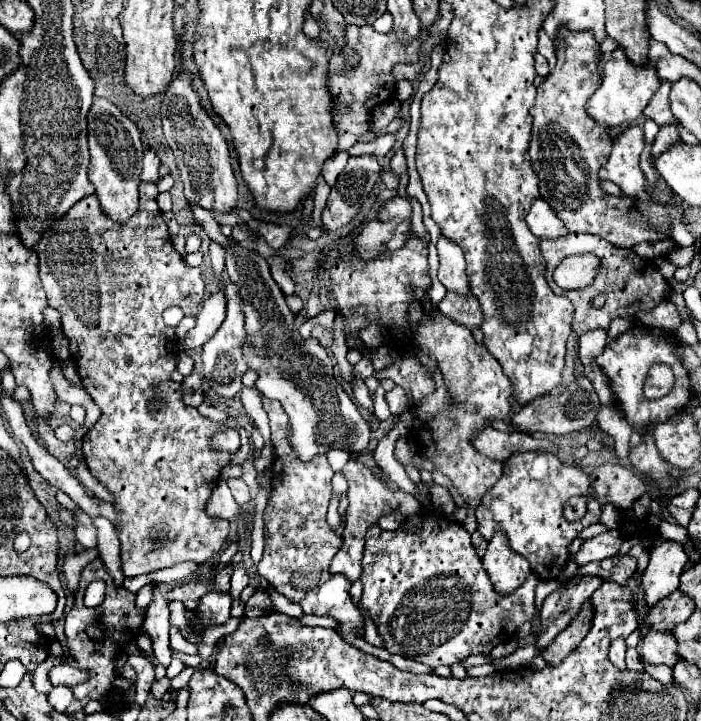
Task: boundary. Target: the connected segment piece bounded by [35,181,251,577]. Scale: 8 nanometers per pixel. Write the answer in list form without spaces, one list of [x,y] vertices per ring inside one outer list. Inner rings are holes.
[[[141,181],[139,211],[125,223],[125,227],[115,227],[111,219],[105,219],[99,211],[97,197],[89,195],[59,217],[41,235],[41,241],[35,247],[49,307],[59,311],[81,383],[95,405],[103,411],[95,427],[83,437],[83,457],[93,477],[113,493],[115,509],[119,511],[119,519],[123,519],[123,535],[119,535],[119,539],[125,577],[135,577],[183,561],[203,563],[217,553],[225,545],[229,521],[211,519],[205,513],[205,505],[221,469],[227,463],[241,465],[251,451],[249,433],[239,421],[229,419],[223,425],[205,419],[195,407],[185,405],[181,385],[169,381],[171,371],[175,371],[179,341],[175,331],[163,323],[161,313],[167,307],[177,305],[185,316],[195,316],[204,301],[205,284],[201,271],[189,267],[173,249],[171,235],[155,201],[157,195],[159,191],[153,183]],[[157,399],[163,401],[163,407],[151,415],[151,401]],[[223,427],[239,431],[241,447],[237,453],[215,451],[211,447],[211,437]]]

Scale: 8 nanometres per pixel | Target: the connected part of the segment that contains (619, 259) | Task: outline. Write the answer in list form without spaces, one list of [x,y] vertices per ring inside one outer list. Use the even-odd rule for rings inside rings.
[[[569,233],[567,239],[543,239],[541,241],[541,253],[545,257],[547,269],[545,269],[545,277],[549,287],[553,289],[555,295],[563,295],[567,297],[573,305],[575,305],[575,317],[573,317],[573,331],[577,335],[583,335],[587,331],[593,329],[607,329],[611,319],[615,317],[633,317],[637,311],[641,309],[653,309],[657,305],[657,301],[653,297],[661,297],[661,301],[665,301],[667,293],[669,293],[669,283],[663,279],[663,275],[659,273],[659,269],[655,267],[655,263],[645,261],[641,257],[637,257],[631,249],[621,249],[615,247],[611,243],[607,243],[605,239],[597,237],[597,235],[587,235],[587,233]],[[571,253],[593,253],[601,259],[601,271],[597,275],[597,279],[587,285],[585,289],[579,291],[563,291],[561,287],[555,285],[553,281],[553,269],[561,263],[563,257],[571,255]],[[597,293],[605,293],[607,295],[607,303],[601,309],[593,309],[591,307],[591,299]]]

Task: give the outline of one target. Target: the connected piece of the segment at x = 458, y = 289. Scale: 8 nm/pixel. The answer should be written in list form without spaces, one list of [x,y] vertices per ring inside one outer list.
[[[441,235],[441,239],[437,241],[437,253],[439,253],[439,281],[445,285],[447,291],[467,295],[471,287],[465,273],[463,249],[455,247],[455,243],[447,243],[447,239],[443,239]]]

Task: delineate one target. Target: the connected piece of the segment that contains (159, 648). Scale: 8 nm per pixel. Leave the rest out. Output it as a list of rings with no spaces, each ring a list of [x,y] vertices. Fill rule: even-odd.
[[[153,583],[153,599],[147,607],[147,619],[143,629],[153,639],[153,655],[163,667],[171,663],[171,647],[169,647],[169,601],[161,595],[159,587]]]

